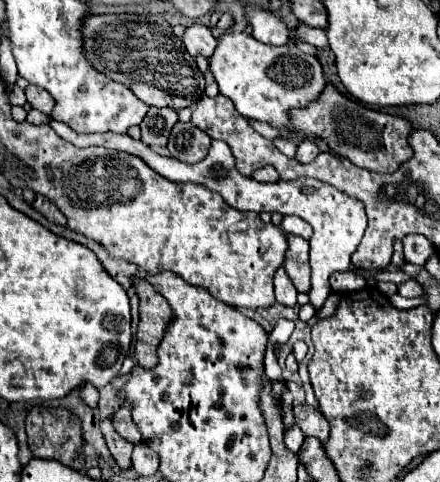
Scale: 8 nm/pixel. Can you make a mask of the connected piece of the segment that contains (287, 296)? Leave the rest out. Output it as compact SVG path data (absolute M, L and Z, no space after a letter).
M281 269L277 273L277 279L275 279L275 297L281 305L287 305L287 307L295 307L297 305L297 291L293 287L293 283L289 281L285 269Z

